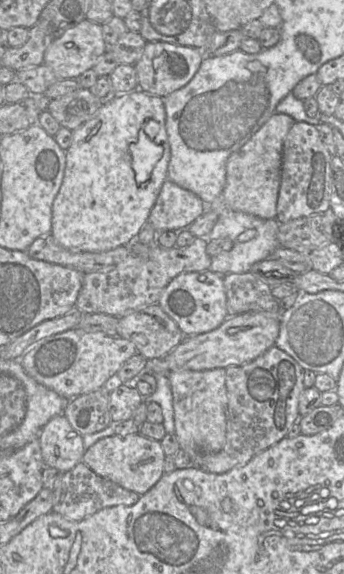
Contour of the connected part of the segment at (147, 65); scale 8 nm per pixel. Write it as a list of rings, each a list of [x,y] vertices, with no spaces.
[[[146,42],[141,57],[134,64],[138,88],[148,94],[164,98],[185,86],[198,71],[204,52],[194,47],[168,42]]]

